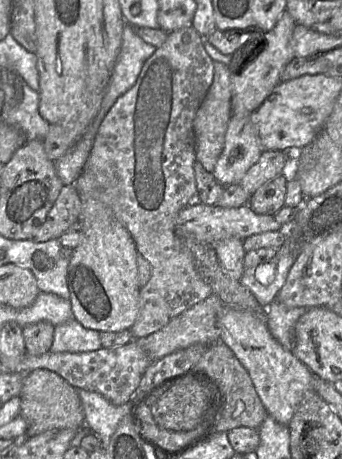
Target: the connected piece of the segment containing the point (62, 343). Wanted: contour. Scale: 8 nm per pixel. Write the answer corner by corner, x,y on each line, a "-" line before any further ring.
70,319
54,326
53,352
90,352
103,348
100,332
83,327
77,320

